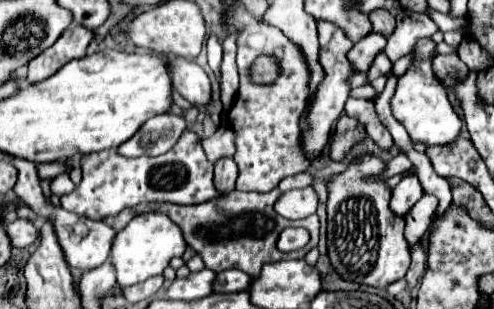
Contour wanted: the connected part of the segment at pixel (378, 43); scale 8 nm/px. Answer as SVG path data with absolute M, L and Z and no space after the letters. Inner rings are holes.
M372 31L370 35L366 35L366 39L360 39L360 41L350 49L350 53L348 53L348 59L350 59L352 67L354 67L356 71L368 71L370 63L374 61L374 55L376 55L378 51L382 51L384 45L386 45L386 37L374 33L374 31Z

